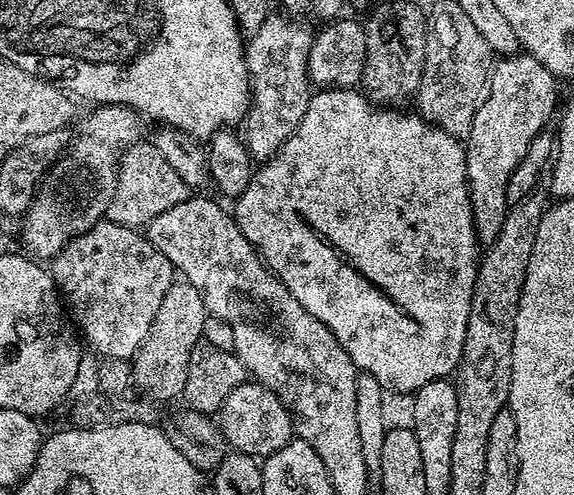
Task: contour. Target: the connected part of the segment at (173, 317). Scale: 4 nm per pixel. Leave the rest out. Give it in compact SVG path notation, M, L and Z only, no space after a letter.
M176 281L164 293L164 301L160 301L160 309L156 313L156 321L152 321L152 329L148 329L148 337L140 345L134 355L134 387L145 398L151 401L162 399L178 399L184 389L184 381L188 381L188 361L192 357L192 349L203 342L202 330L207 317L204 297L195 287L185 281Z

